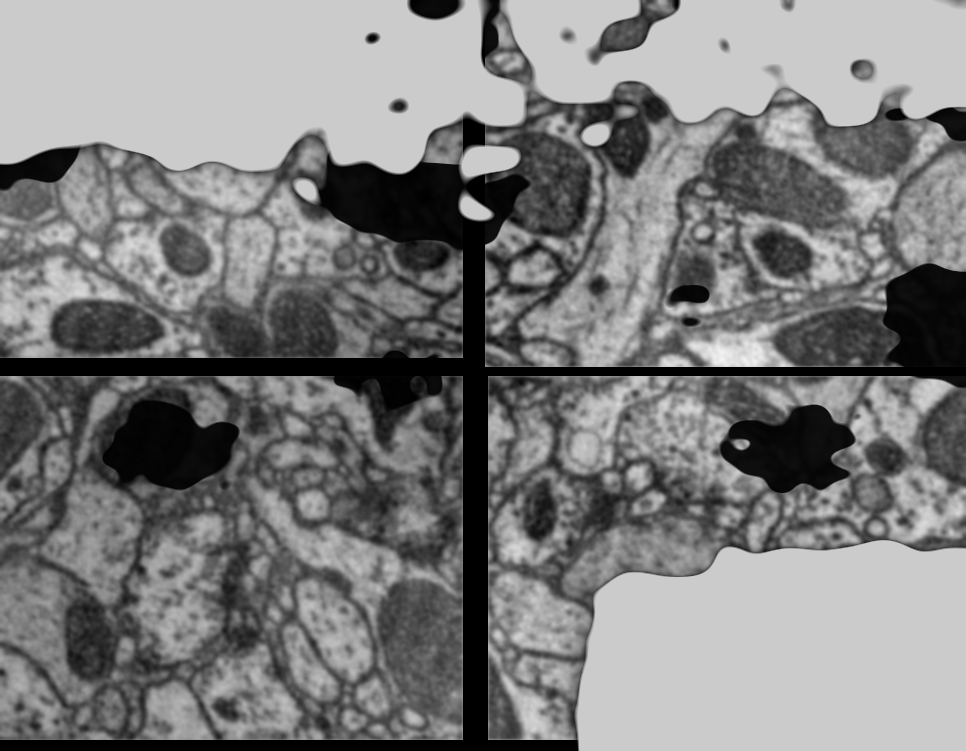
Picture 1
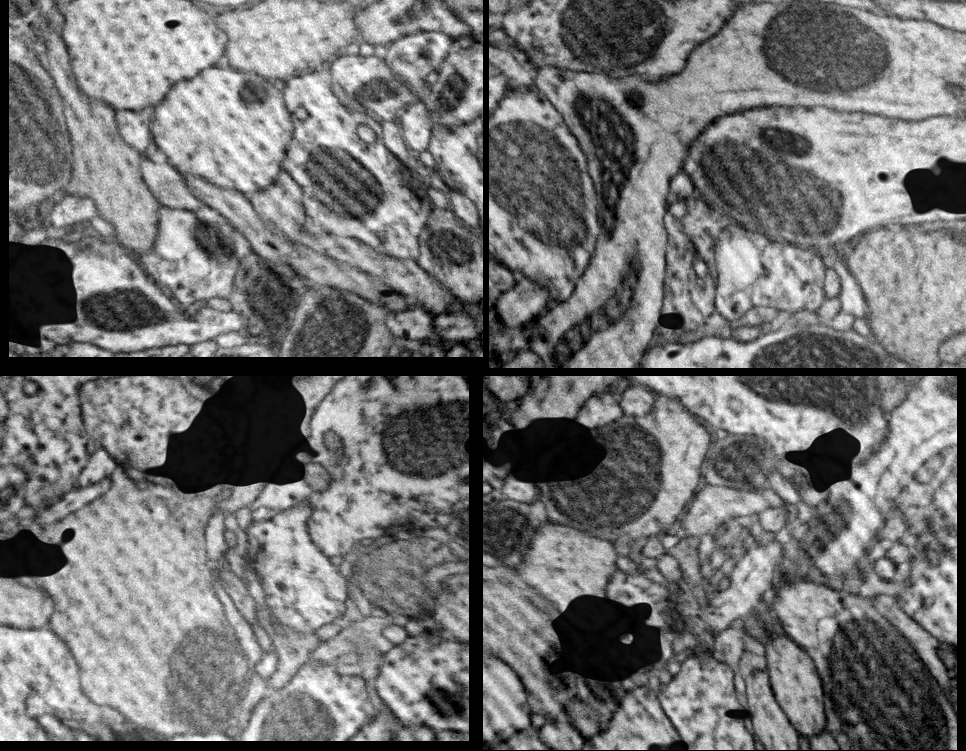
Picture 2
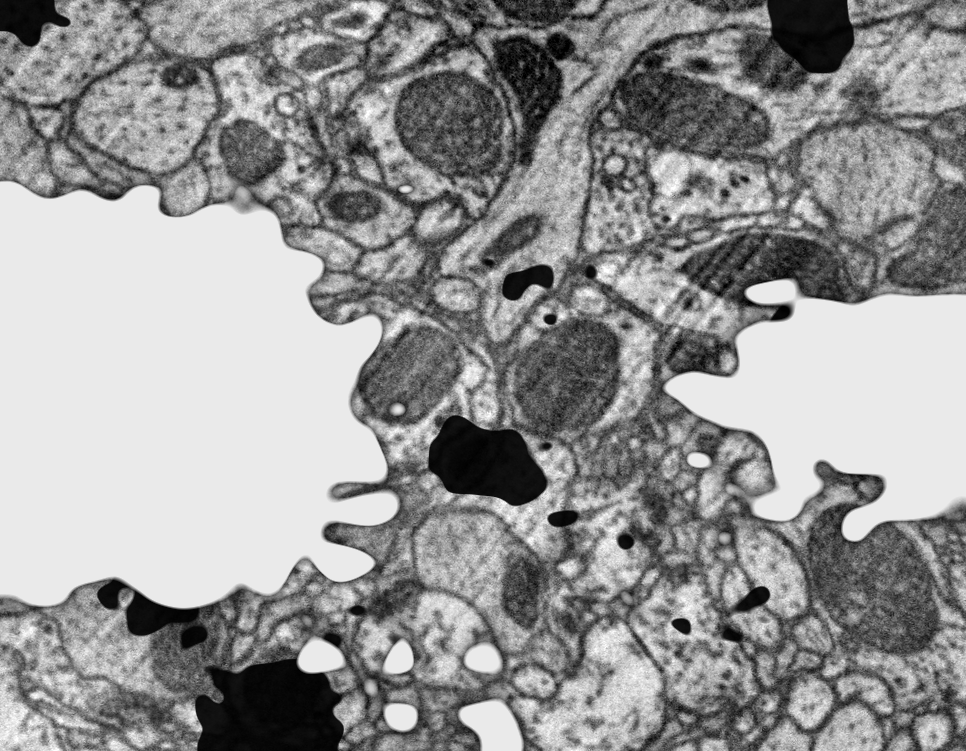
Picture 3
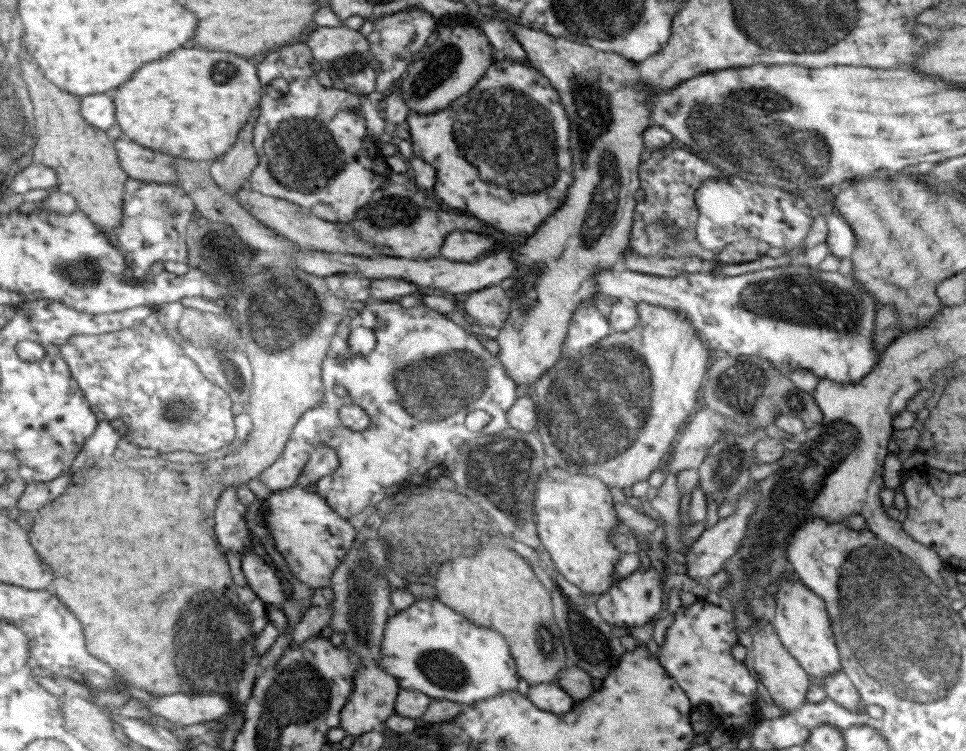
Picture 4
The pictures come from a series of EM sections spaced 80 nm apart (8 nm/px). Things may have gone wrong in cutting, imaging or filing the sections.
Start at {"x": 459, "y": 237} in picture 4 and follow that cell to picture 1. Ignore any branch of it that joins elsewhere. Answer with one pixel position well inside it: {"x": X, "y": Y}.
{"x": 536, "y": 269}

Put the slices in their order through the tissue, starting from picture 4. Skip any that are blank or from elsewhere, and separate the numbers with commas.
4, 2, 3, 1

